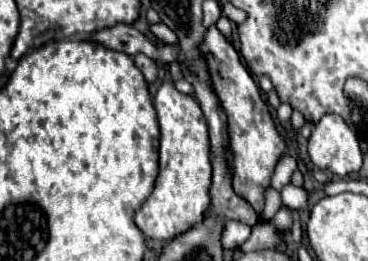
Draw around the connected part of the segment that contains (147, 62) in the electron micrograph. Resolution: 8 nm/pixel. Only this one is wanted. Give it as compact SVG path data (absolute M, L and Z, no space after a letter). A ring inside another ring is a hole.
M138 53L138 55L134 55L134 63L136 63L136 67L142 71L142 75L144 75L144 79L146 79L148 83L152 83L152 81L156 79L158 69L156 69L154 59L150 59L150 57L146 57L146 55Z

